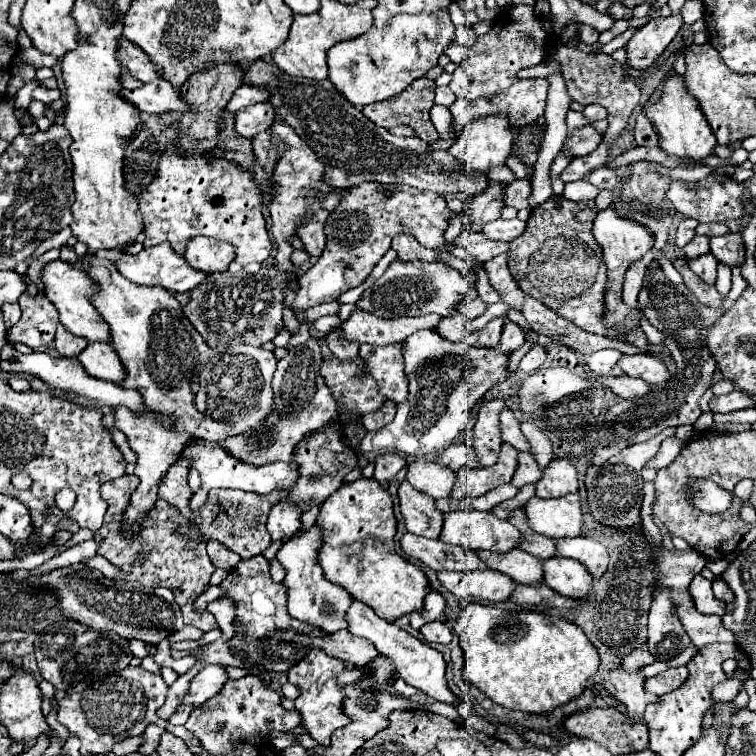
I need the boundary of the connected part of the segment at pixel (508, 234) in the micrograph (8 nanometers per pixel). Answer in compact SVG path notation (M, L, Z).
M495 219L487 225L483 225L481 229L489 239L495 239L495 241L513 241L515 237L519 237L523 231L525 231L525 223L519 221L519 219L511 219L511 221L505 221L505 219Z

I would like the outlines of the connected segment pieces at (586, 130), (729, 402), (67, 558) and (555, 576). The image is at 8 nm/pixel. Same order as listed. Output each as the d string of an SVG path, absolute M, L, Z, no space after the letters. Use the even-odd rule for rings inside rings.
M585 125L575 129L575 133L571 133L565 139L563 151L569 153L571 157L583 157L583 155L589 155L593 149L597 149L601 139L603 139L601 133L597 133L591 125Z
M733 391L729 395L723 397L715 397L709 401L709 409L713 413L733 413L737 409L745 409L745 407L753 407L755 399L743 391Z
M83 541L71 549L67 549L65 553L53 557L51 561L43 563L41 565L41 571L51 571L53 567L65 567L65 565L71 565L71 563L79 563L79 561L87 561L91 557L97 555L97 541Z
M551 557L543 563L543 571L545 585L571 599L583 599L593 587L593 577L575 559Z

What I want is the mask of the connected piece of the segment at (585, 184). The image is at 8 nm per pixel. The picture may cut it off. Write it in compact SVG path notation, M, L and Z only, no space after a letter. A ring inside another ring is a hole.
M574 181L571 185L565 185L565 193L563 197L569 201L583 201L583 199L591 199L599 193L599 189L591 185L589 181Z

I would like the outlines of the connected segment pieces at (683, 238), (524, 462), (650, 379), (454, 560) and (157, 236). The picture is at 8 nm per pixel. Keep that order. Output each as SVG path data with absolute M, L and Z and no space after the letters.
M685 219L685 221L681 221L679 227L677 227L677 231L675 231L675 245L677 245L677 247L685 247L685 245L693 239L697 225L699 225L699 223L697 223L695 219Z
M519 453L519 467L511 479L515 487L523 487L527 483L537 483L541 479L541 467L537 467L537 461L529 453Z
M623 355L617 363L625 375L629 377L639 377L643 381L647 381L649 385L665 385L671 379L671 371L667 367L667 363L659 361L653 355Z
M405 533L401 539L401 547L407 555L423 561L427 567L441 571L475 571L485 569L477 551L465 549L461 545L449 545L443 541L433 541L427 537L419 537L413 533Z
M171 143L159 159L159 169L153 181L139 195L145 235L143 245L153 247L169 241L177 255L185 255L189 239L205 235L231 243L239 265L263 263L273 249L261 211L267 199L263 183L255 179L253 171L229 163L229 159L217 157L213 151L187 153Z

